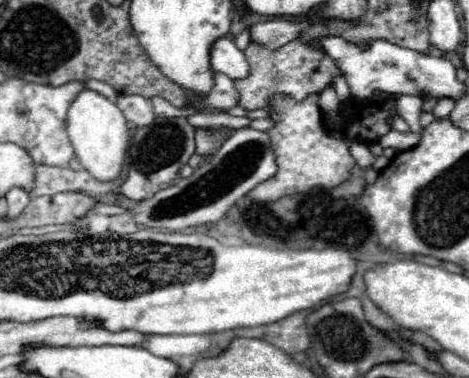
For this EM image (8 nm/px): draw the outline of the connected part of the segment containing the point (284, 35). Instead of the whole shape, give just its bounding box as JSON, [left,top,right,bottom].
[249,17,307,49]

